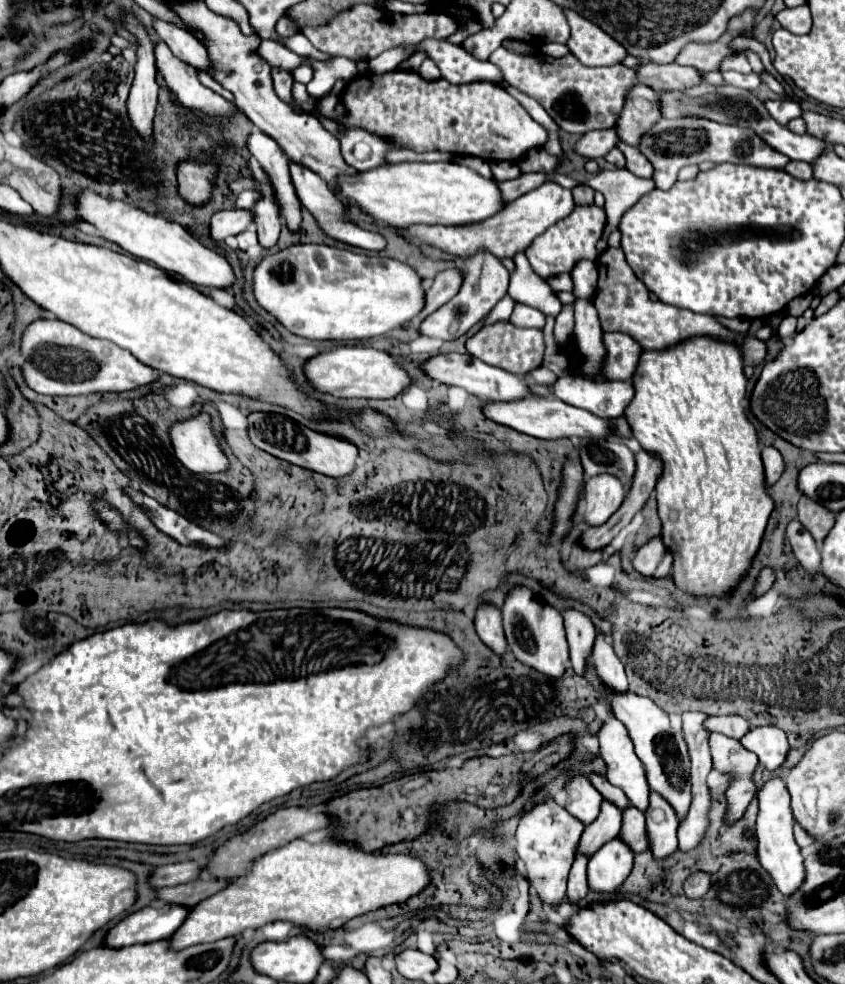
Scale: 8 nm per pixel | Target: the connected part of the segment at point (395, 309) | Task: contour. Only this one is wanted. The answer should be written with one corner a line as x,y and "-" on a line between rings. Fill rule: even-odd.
297,244
265,256
253,270
253,296
291,334
309,340
383,336
415,318
425,304
421,278
407,264
325,244

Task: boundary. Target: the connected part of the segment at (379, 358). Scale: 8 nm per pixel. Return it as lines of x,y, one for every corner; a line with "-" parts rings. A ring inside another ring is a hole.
339,346
325,350
303,364
303,372
313,390
335,398
395,398
407,390
411,378
387,352
363,346

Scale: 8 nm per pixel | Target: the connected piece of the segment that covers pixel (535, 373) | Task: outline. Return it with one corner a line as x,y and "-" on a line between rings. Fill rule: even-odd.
540,366
530,372
531,378
540,384
553,385
557,381
557,376
544,366

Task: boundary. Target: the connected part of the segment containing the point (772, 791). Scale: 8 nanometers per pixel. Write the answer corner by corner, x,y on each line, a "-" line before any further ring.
781,778
767,780
757,792
757,800
759,800
759,814
755,822
755,834
759,840
757,846
759,862
769,872
775,886
785,896
791,896
805,880
805,866
803,866
803,856
799,852
799,846
793,838
793,812
789,806
789,792
785,788
785,782

